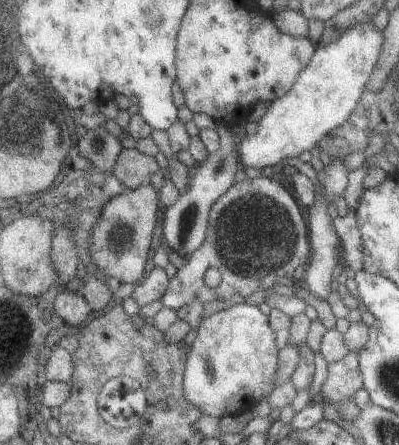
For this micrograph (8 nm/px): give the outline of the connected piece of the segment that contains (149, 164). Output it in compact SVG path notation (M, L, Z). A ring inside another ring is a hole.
M122 148L116 157L111 174L124 186L134 189L147 182L149 176L158 170L158 164L153 156L140 154L135 148Z

